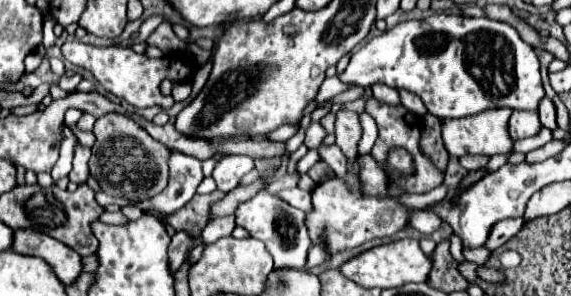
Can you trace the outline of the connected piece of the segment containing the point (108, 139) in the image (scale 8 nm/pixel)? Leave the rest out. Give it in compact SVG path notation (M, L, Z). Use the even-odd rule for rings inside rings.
M110 113L94 123L96 143L92 145L92 157L88 161L90 175L100 185L100 191L112 197L122 197L132 203L148 201L168 185L168 157L170 149L154 141L142 127L134 125L124 115Z

